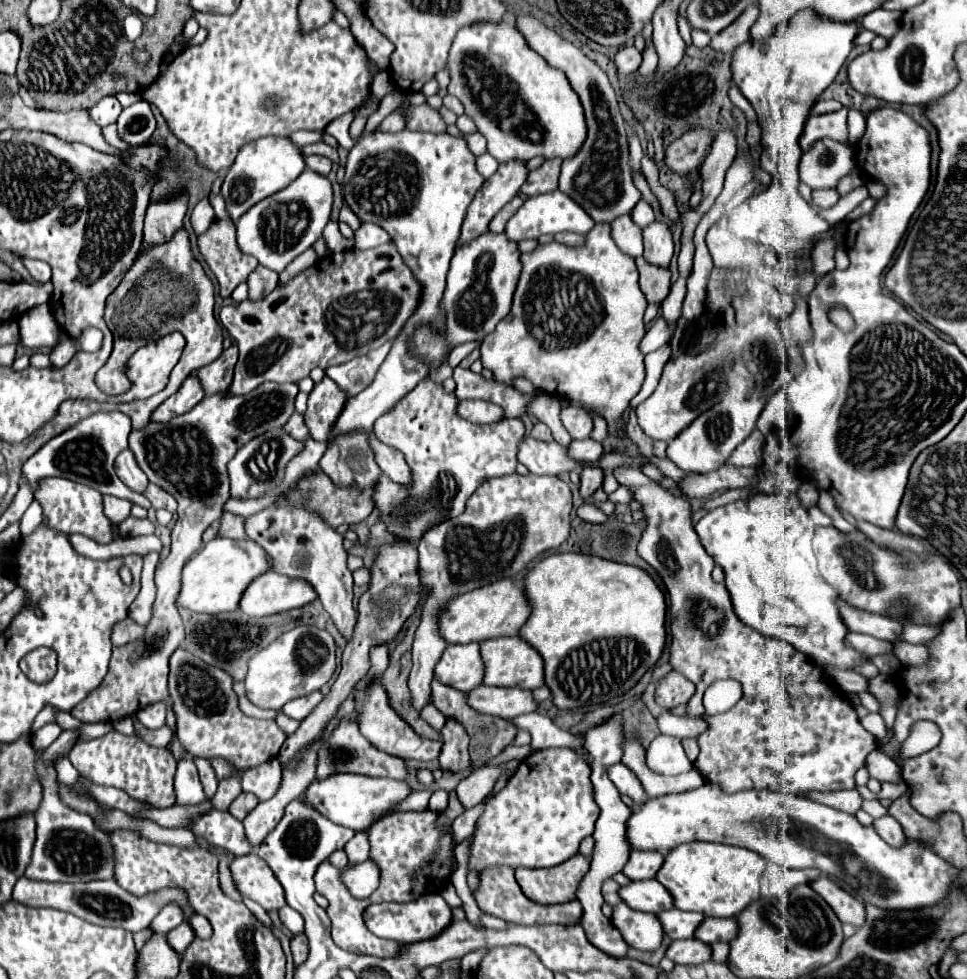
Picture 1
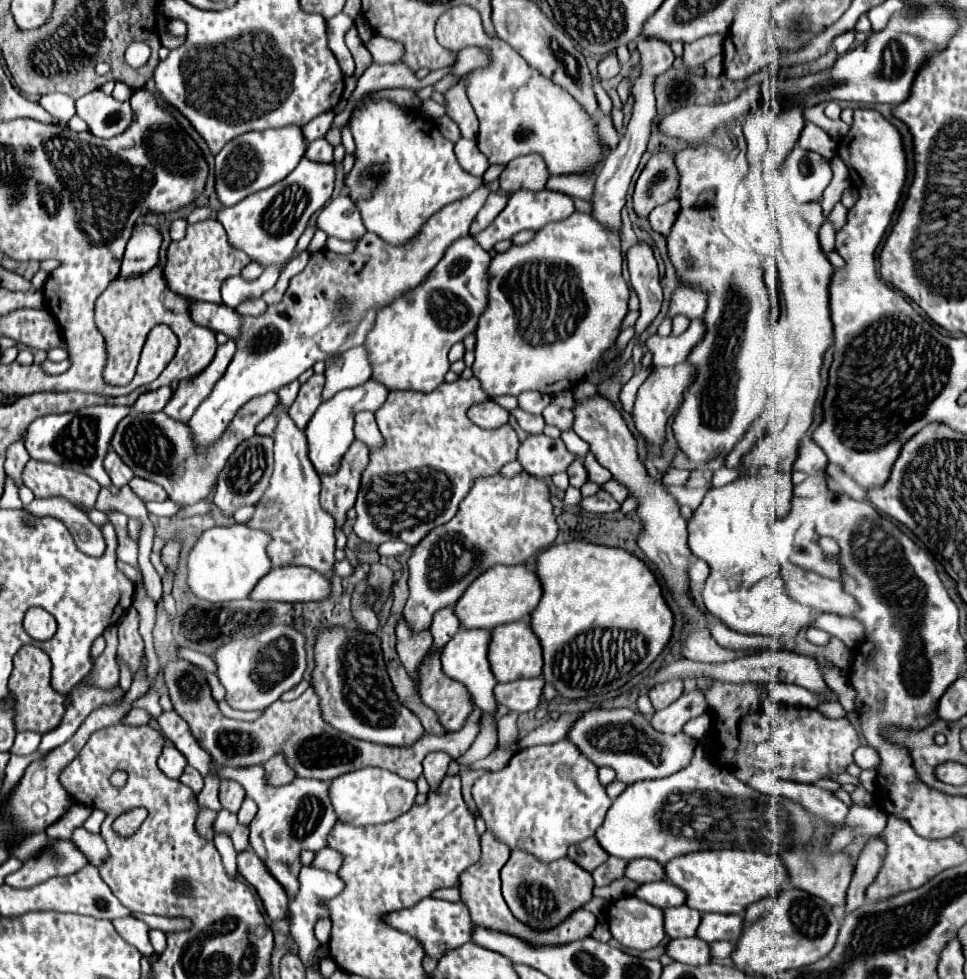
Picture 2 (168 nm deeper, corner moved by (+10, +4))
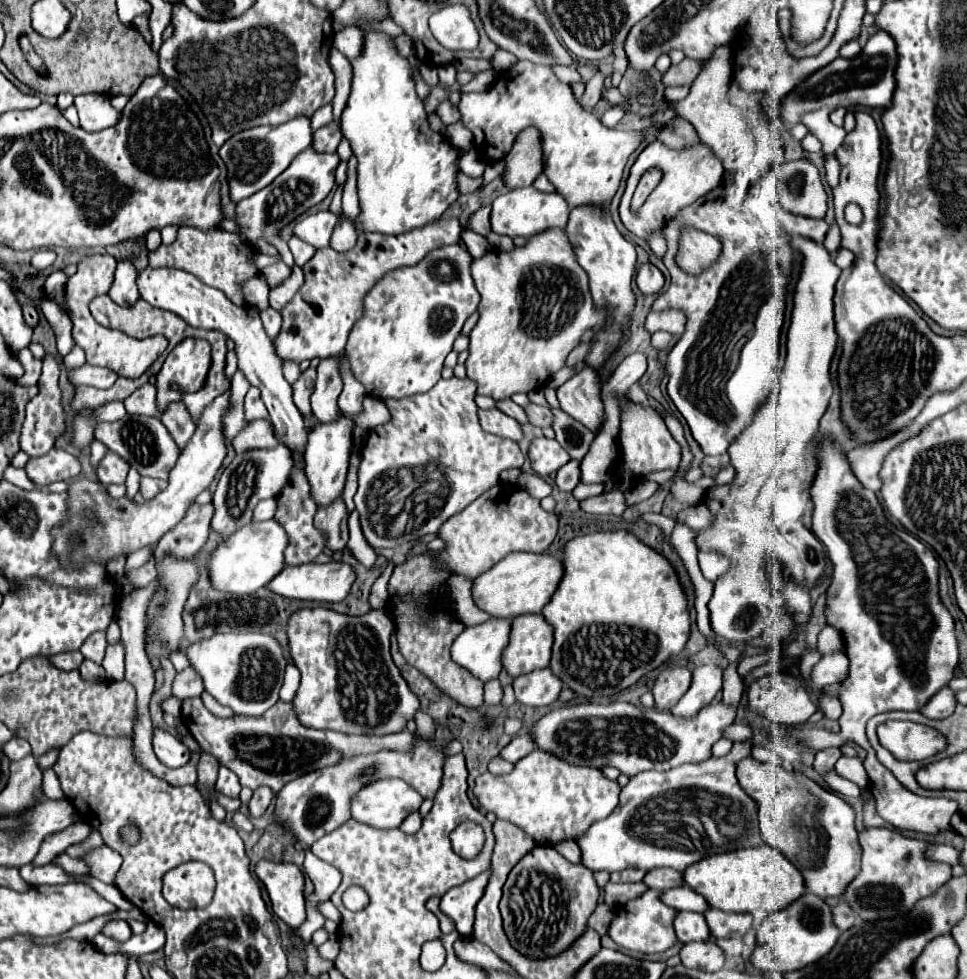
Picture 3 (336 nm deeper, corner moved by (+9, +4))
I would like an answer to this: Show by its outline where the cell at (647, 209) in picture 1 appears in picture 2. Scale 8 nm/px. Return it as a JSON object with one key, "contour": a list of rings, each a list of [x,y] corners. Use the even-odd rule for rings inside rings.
{"contour":[[[575,212],[575,214],[571,214],[571,218],[565,218],[561,222],[549,222],[547,226],[543,226],[541,230],[535,232],[531,242],[521,244],[521,246],[511,246],[509,250],[505,250],[501,254],[495,254],[491,258],[491,266],[489,266],[489,302],[487,302],[487,308],[481,314],[481,320],[479,320],[477,330],[475,330],[477,344],[475,344],[473,374],[475,374],[475,378],[481,380],[483,390],[491,398],[501,396],[501,394],[519,396],[525,390],[537,390],[541,394],[557,394],[561,390],[569,390],[581,378],[585,378],[589,372],[593,372],[601,366],[599,356],[607,348],[611,348],[615,338],[619,336],[621,320],[627,314],[627,302],[629,302],[629,288],[627,288],[627,284],[621,276],[621,240],[613,232],[601,230],[601,226],[597,226],[597,222],[589,214]]]}

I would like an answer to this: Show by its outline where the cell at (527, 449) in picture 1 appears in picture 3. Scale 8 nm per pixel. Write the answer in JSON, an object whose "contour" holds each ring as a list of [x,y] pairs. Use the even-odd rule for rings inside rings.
{"contour":[[[544,436],[534,438],[530,442],[528,458],[532,462],[532,470],[538,476],[548,476],[548,474],[556,472],[558,468],[562,468],[570,460],[568,452],[556,440],[548,440]]]}

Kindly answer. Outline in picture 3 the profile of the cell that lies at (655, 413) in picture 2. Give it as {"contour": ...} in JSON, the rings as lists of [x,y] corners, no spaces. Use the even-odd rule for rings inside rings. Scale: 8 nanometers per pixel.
{"contour":[[[628,402],[622,412],[622,424],[620,424],[620,452],[622,462],[636,474],[648,474],[656,470],[678,470],[682,448],[668,432],[664,420],[652,406],[644,406],[638,402]]]}

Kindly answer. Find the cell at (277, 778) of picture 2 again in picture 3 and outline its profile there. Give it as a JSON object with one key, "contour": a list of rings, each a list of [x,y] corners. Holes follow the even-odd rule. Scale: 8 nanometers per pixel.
{"contour":[[[258,786],[258,788],[254,790],[254,796],[252,796],[250,804],[248,804],[250,816],[260,816],[260,814],[264,814],[266,808],[270,806],[272,798],[274,798],[274,790],[272,790],[272,788],[268,788],[268,786]]]}

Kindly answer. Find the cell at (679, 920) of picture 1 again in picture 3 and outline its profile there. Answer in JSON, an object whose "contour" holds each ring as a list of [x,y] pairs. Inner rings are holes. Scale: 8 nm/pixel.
{"contour":[[[678,912],[676,920],[674,920],[674,928],[676,928],[676,936],[682,944],[692,942],[692,940],[710,938],[710,930],[706,926],[704,916],[696,914],[696,912]]]}

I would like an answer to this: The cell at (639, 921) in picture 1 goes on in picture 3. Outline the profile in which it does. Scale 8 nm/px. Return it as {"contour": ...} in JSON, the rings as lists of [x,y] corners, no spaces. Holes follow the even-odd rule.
{"contour":[[[648,890],[644,896],[626,902],[616,912],[608,934],[618,946],[628,948],[628,950],[636,950],[636,952],[644,952],[644,954],[664,952],[670,946],[674,946],[674,942],[676,942],[676,934],[674,934],[674,926],[672,926],[674,916],[676,916],[676,910],[660,902],[660,892]]]}

